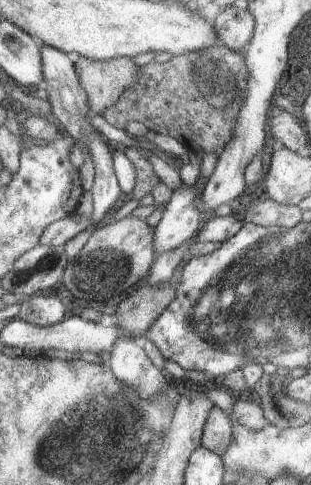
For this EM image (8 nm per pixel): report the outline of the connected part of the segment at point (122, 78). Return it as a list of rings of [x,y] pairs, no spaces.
[[[75,57],[77,75],[87,93],[91,115],[103,117],[107,109],[117,105],[127,89],[135,85],[137,67],[129,59],[91,61],[87,57]]]

